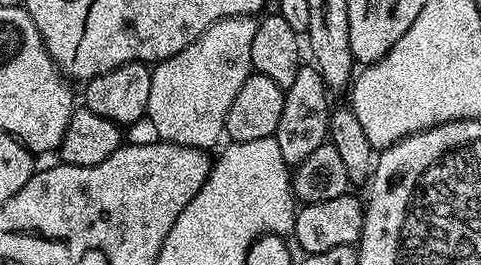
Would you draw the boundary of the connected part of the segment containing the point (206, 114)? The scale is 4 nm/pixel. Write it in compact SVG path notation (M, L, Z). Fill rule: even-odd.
M253 16L219 20L211 24L211 28L207 28L207 32L199 36L199 40L187 44L183 52L175 52L175 56L165 58L159 63L159 69L153 80L153 95L151 100L147 100L149 109L147 116L155 123L155 129L159 132L162 142L209 150L220 138L223 138L225 121L231 112L231 104L235 104L239 88L243 88L250 74L254 73L251 40L255 40L257 23L258 19Z

